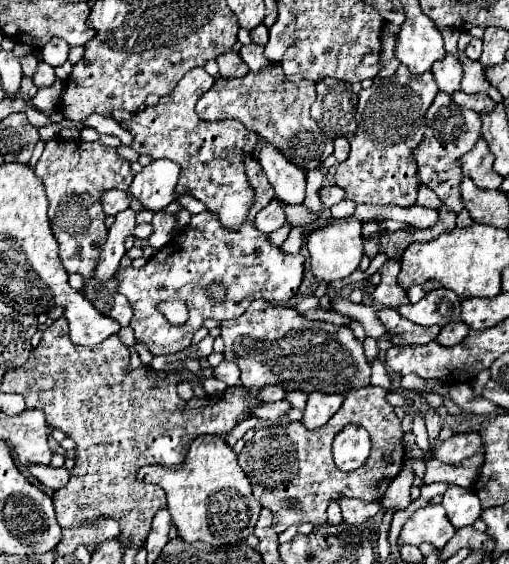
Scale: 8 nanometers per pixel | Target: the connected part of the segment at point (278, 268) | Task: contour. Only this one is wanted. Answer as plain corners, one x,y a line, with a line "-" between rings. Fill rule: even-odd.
251,154
243,156
245,174
255,188
255,206
249,212
249,218
245,220
245,226
237,232
227,232
217,226
213,214
193,214
191,222
179,230
177,236
169,244
165,244
157,254
149,258
149,262
135,270
119,268
115,278
119,280
119,292
131,302
133,318
131,328
135,330
135,338
143,342
153,356
157,354
175,354
183,348
187,348
193,340
193,334
201,328
201,324
207,318
215,320
235,320
239,318
249,302
263,298
267,302
285,302
295,296
301,278
303,278
303,264
305,258
301,254
287,254
281,248
273,246
269,242
267,234
261,234
261,230
255,228
255,216
259,210
263,210
271,198
275,198
273,186
267,182
265,172
257,158
-
211,282
219,282
227,288
227,296
223,302
211,302
207,298
207,286
-
179,298
187,304
189,318
185,324
175,326
171,324
159,310
157,304
161,300

